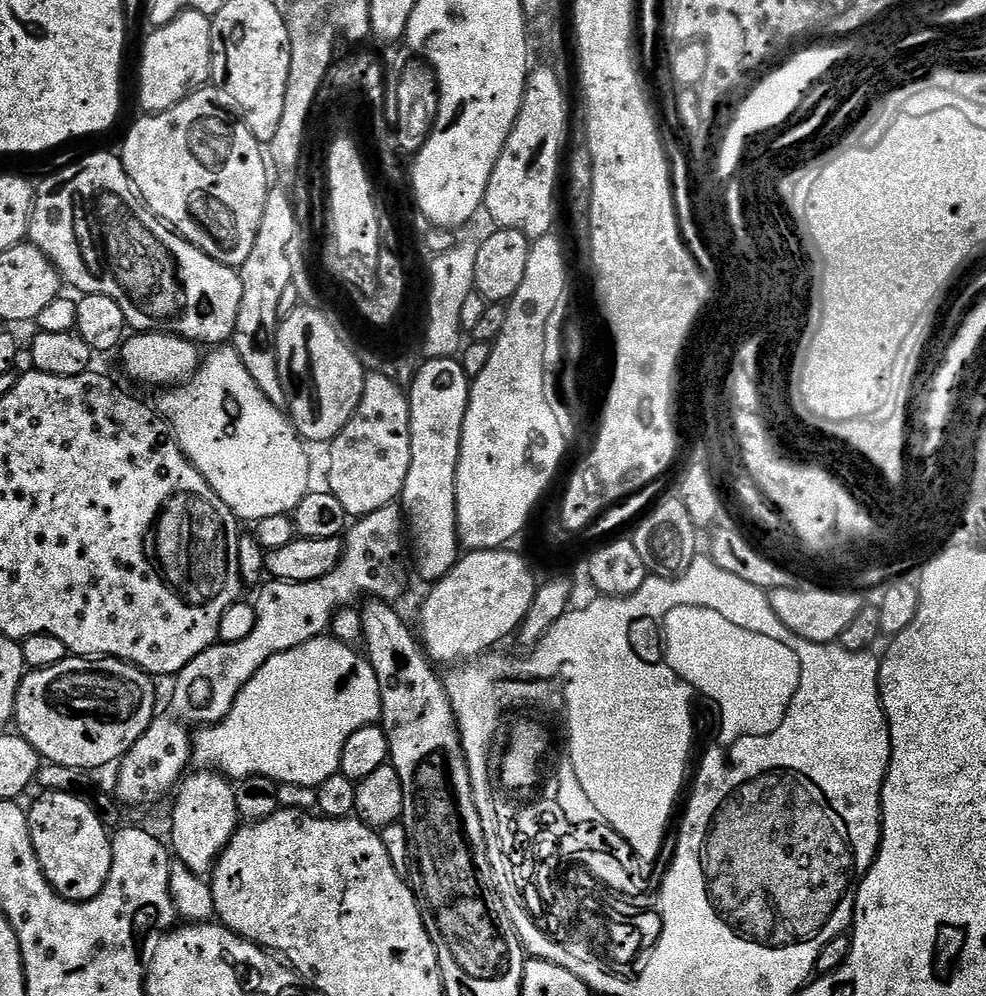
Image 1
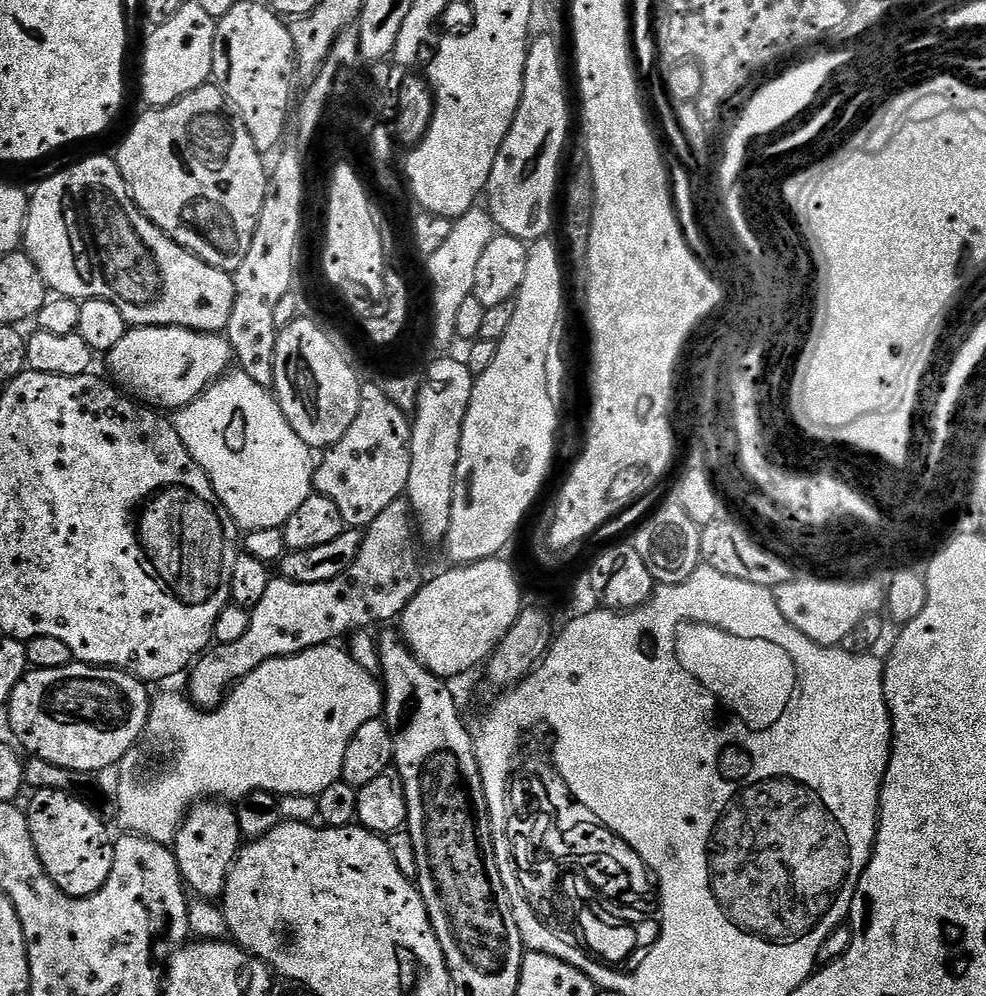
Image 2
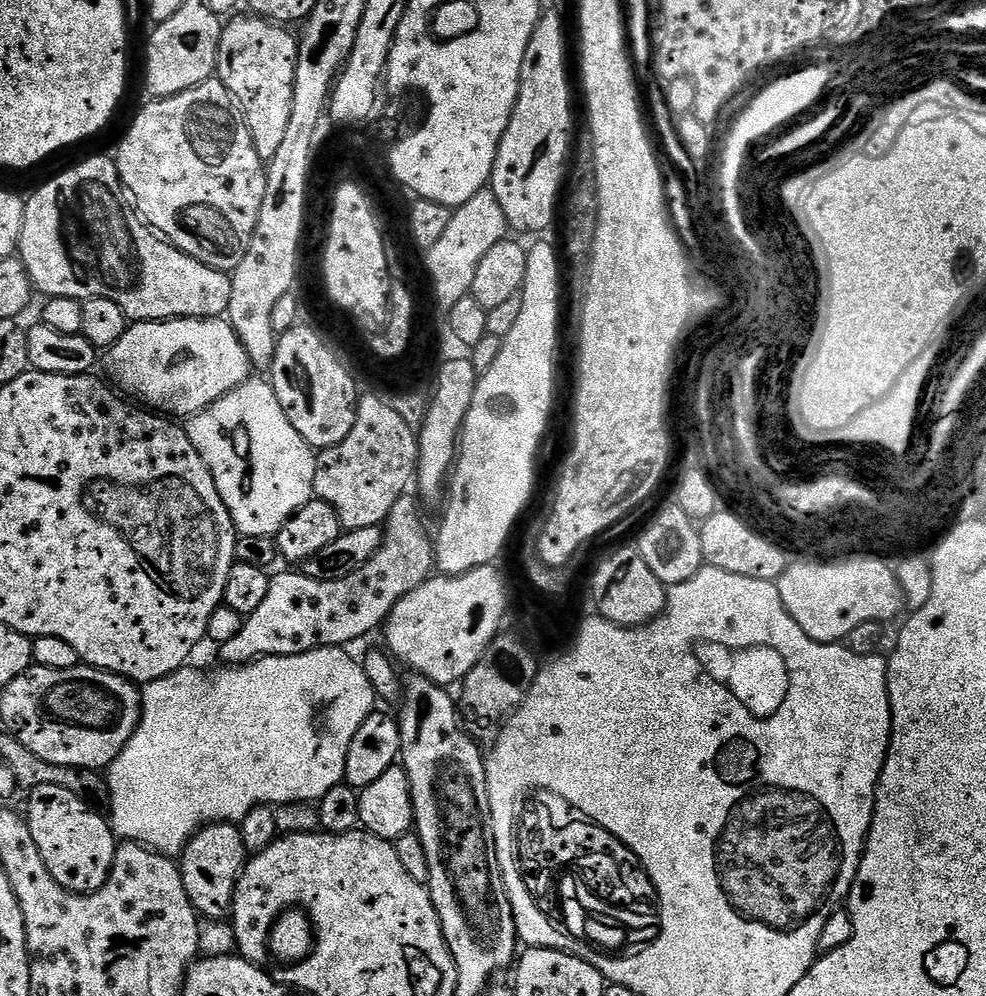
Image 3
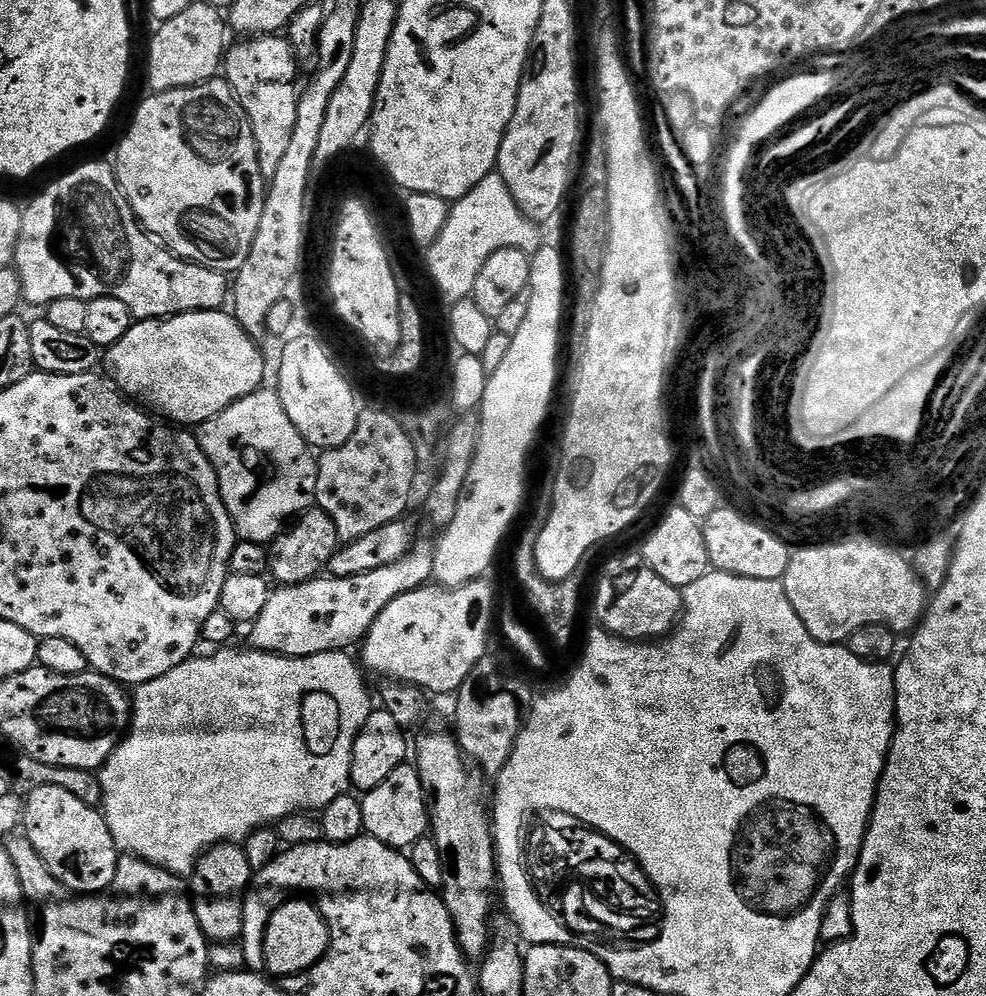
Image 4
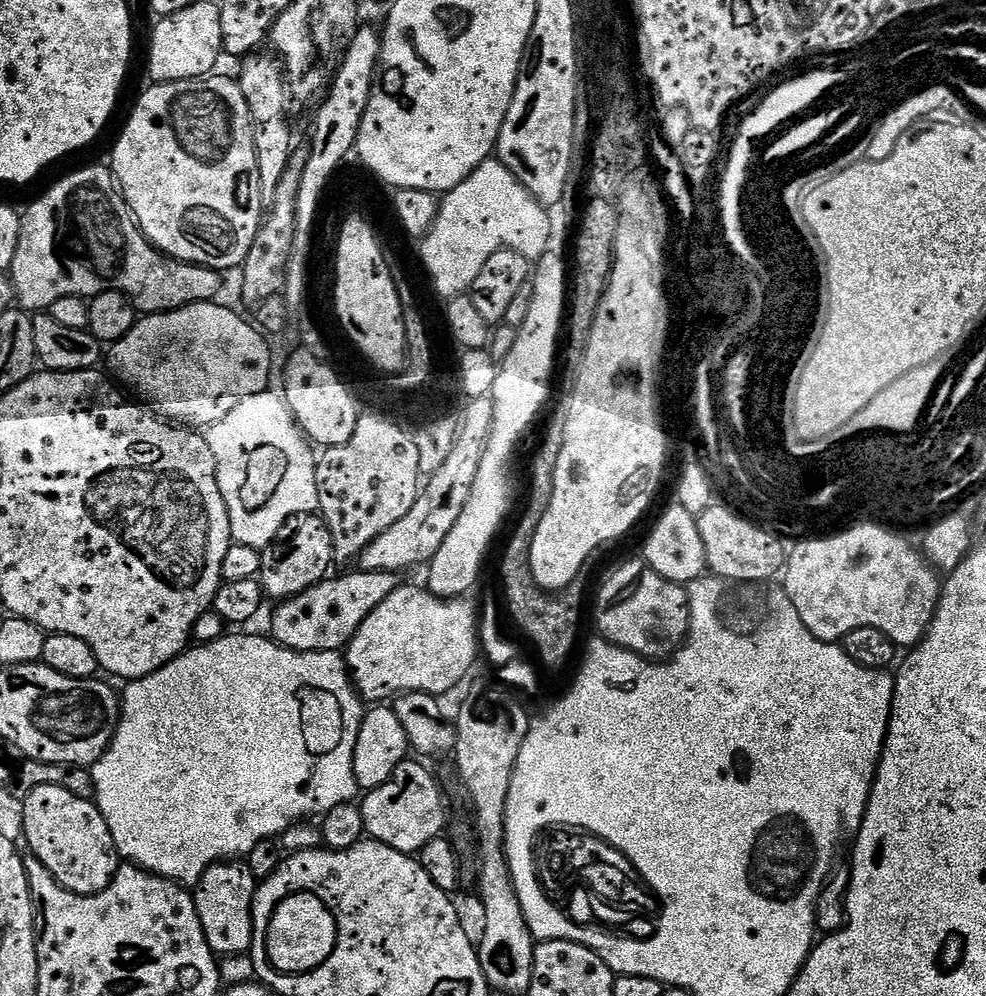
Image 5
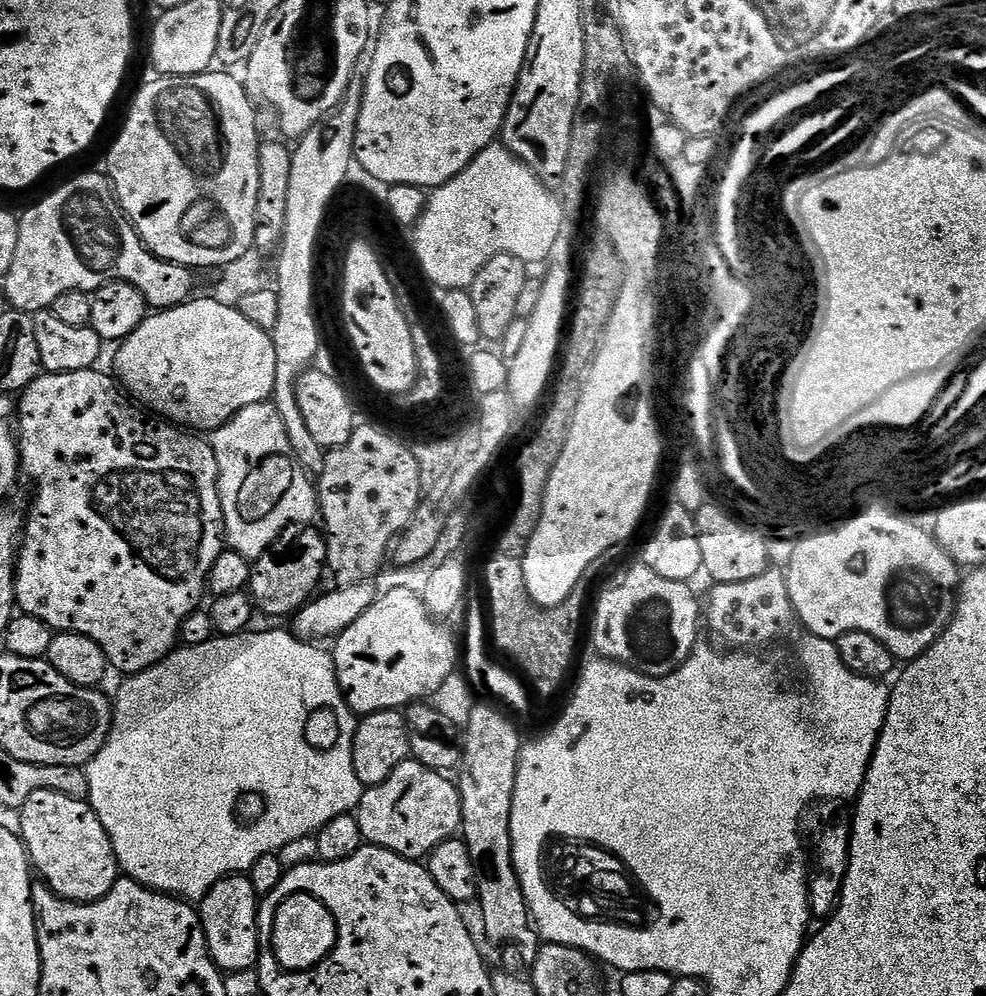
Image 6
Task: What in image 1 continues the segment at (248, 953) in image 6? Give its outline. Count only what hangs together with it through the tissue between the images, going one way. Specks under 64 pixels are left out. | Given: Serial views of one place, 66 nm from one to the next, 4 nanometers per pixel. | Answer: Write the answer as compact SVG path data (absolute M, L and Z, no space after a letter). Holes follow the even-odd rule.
M196 770L180 782L175 796L176 801L172 804L171 851L175 859L194 874L207 877L242 824L235 787L227 776L221 776L215 770Z

